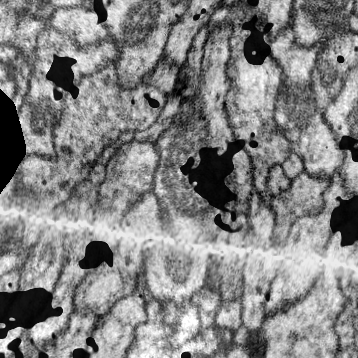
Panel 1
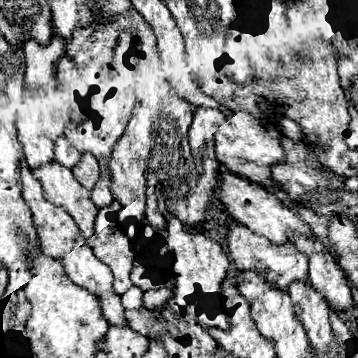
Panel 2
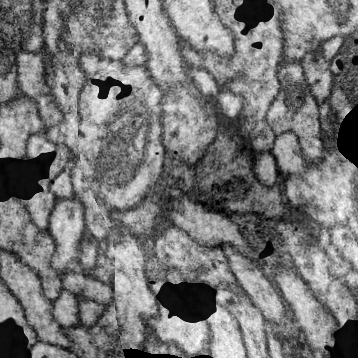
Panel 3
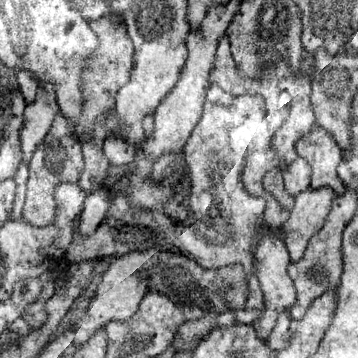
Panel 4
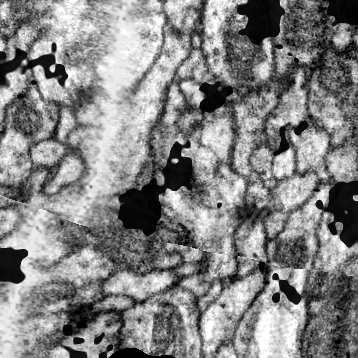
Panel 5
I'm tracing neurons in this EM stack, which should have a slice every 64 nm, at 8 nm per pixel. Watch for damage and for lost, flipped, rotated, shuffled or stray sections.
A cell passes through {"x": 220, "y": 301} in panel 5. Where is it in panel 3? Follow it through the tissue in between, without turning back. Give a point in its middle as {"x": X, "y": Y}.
{"x": 23, "y": 284}

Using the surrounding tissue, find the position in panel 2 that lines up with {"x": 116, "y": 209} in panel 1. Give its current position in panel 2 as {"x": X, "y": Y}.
{"x": 263, "y": 176}

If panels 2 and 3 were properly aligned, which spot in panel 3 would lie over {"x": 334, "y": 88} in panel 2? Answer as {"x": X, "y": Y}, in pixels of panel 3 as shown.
{"x": 267, "y": 73}

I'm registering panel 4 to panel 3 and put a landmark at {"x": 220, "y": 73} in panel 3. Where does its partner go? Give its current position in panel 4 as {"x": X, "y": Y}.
{"x": 132, "y": 126}

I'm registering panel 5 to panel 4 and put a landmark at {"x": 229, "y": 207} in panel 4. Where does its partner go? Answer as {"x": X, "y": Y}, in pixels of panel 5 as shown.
{"x": 217, "y": 178}

